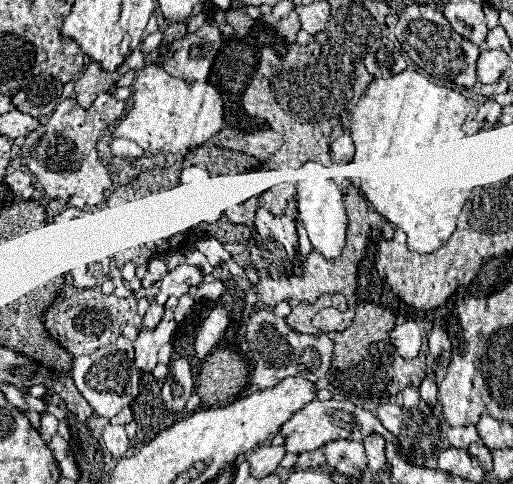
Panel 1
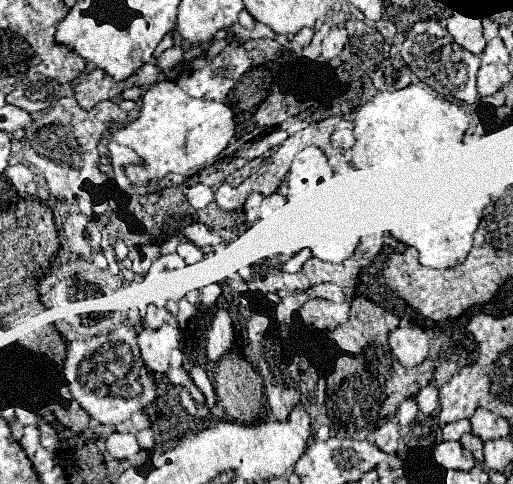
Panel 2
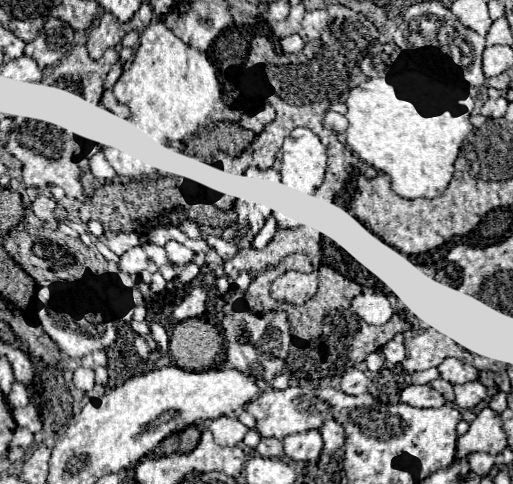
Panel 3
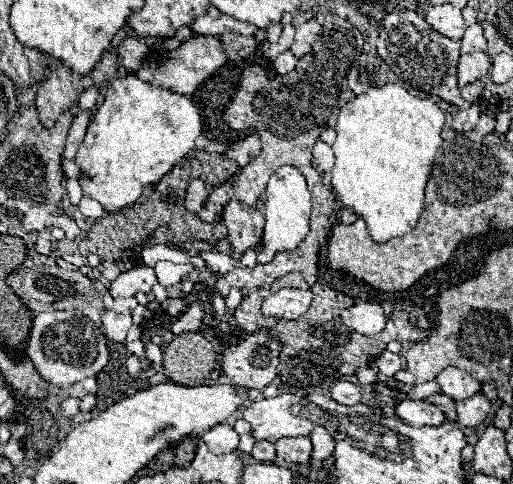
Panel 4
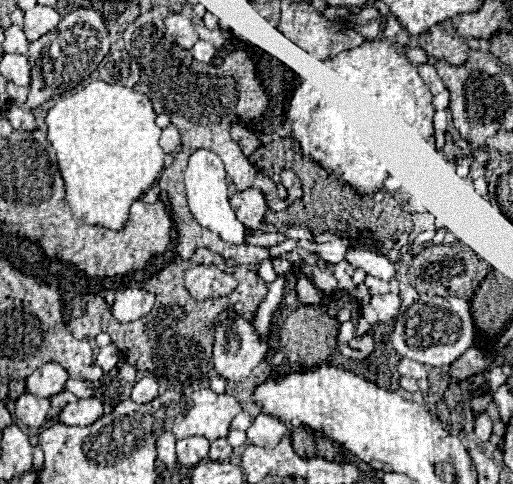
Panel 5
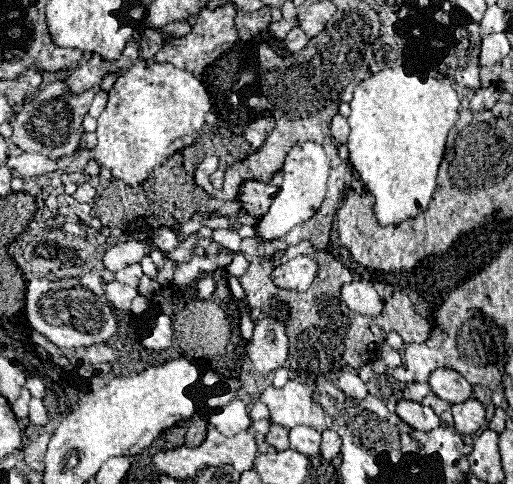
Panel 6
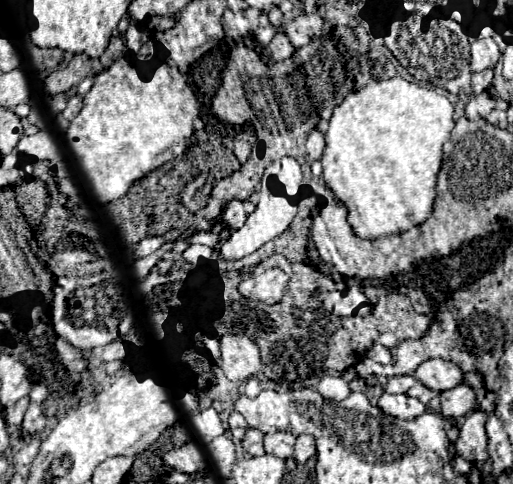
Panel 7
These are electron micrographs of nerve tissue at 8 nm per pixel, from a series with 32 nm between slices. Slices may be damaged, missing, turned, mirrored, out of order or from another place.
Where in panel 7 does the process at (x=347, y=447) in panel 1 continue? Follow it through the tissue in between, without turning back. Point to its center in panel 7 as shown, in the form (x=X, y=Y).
(x=281, y=444)

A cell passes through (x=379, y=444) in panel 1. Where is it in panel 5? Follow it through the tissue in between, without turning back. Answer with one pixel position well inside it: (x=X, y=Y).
(x=165, y=452)

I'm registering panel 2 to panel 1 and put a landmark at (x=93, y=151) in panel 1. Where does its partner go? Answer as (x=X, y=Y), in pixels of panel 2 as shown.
(x=96, y=152)

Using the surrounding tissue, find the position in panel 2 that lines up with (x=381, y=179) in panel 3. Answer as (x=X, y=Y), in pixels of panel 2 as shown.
(x=408, y=254)

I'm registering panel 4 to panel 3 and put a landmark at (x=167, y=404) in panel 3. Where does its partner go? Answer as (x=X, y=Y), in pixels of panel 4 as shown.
(x=161, y=418)

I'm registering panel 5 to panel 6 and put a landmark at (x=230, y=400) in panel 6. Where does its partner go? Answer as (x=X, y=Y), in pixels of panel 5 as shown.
(x=270, y=411)

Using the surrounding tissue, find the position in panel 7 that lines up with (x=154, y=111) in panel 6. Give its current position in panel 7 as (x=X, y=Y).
(x=139, y=113)

